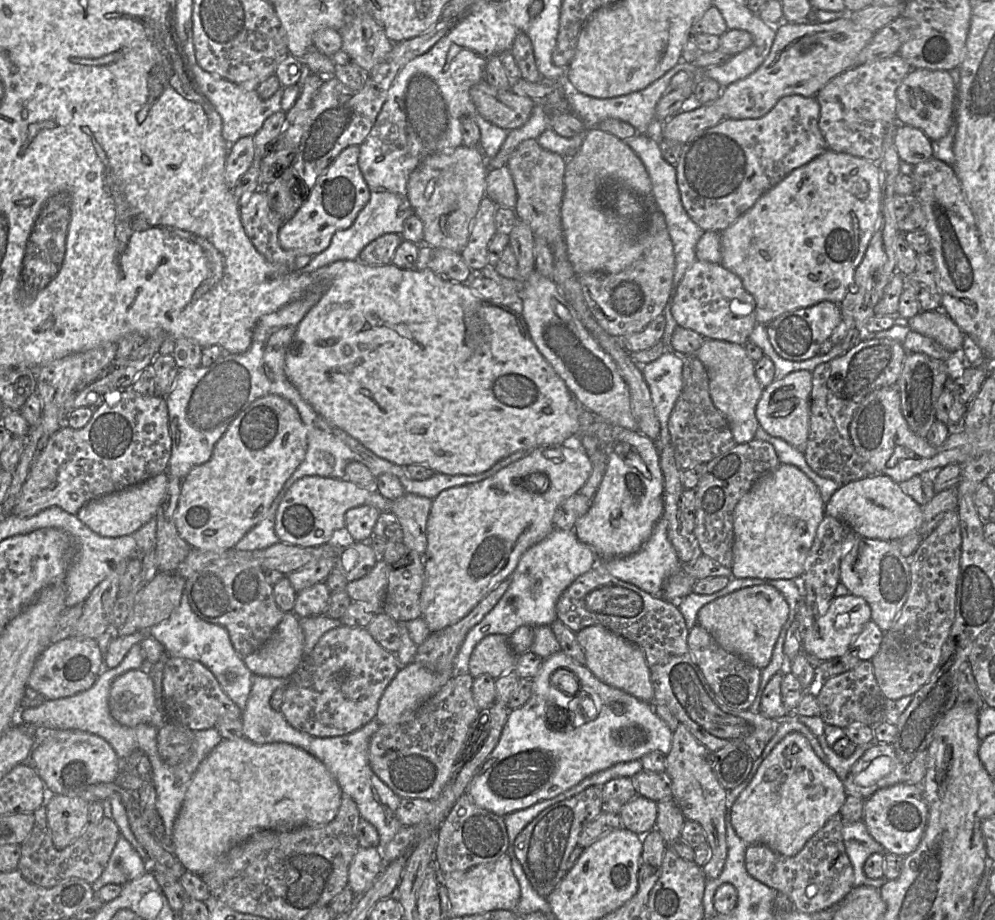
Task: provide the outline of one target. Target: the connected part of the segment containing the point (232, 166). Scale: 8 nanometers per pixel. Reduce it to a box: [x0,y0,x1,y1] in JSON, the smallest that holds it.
[224,136,255,189]

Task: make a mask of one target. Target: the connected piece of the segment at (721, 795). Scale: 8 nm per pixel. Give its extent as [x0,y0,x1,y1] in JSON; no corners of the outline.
[666,723,727,880]

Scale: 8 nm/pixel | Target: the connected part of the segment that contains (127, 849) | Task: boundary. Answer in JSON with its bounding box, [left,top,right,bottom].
[91,836,146,893]

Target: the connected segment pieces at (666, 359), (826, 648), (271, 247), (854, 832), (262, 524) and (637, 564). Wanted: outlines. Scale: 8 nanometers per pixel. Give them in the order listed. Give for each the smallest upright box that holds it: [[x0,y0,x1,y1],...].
[[641,349,684,446],[803,594,870,662],[239,187,312,271],[842,820,888,889],[234,491,286,551],[597,517,682,598]]

